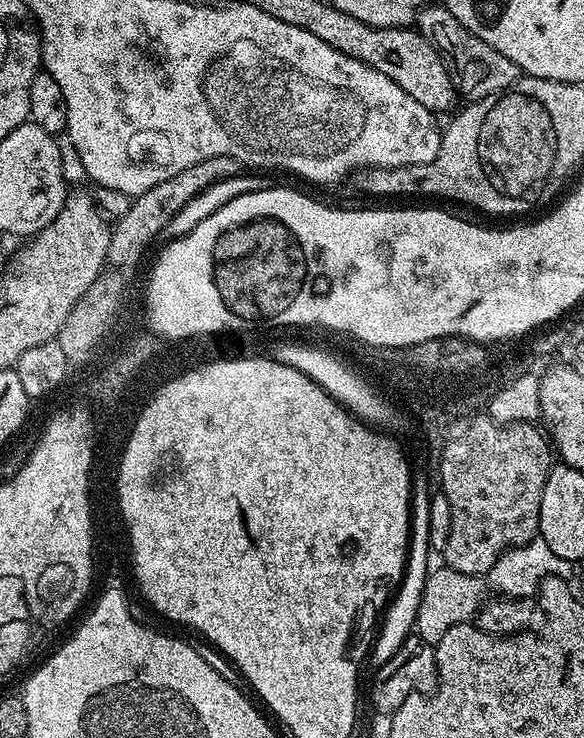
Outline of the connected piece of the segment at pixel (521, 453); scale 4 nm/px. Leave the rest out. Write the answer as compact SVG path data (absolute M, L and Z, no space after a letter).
M489 418L486 422L475 423L470 426L467 434L459 433L457 440L449 439L445 443L447 454L438 457L440 464L440 488L444 491L444 496L448 499L448 504L452 507L452 521L448 524L448 541L444 544L443 563L454 571L461 572L462 575L483 577L492 571L492 568L499 562L501 556L511 553L513 550L520 550L523 544L528 544L533 539L537 539L539 528L539 504L542 502L543 487L546 486L548 473L554 465L554 452L546 439L545 433L536 429L535 423L510 423L500 424Z

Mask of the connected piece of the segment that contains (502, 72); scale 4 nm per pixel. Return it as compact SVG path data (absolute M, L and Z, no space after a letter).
M429 6L417 17L417 27L421 33L427 35L428 39L436 46L436 51L443 54L449 61L456 60L454 64L454 83L461 97L465 96L465 101L471 102L481 100L487 96L496 96L499 92L507 92L521 79L522 73L519 66L510 62L506 54L494 50L478 34L468 31L450 10L443 6Z

